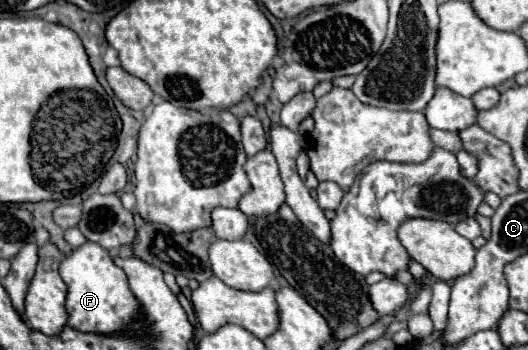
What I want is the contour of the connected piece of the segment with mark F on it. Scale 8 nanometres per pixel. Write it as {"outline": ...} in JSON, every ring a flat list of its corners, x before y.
{"outline":[[85,242,59,262,59,274,67,284,67,324,81,332,117,334,129,322,139,318,139,302,129,290,125,272,115,266,111,254,95,242]]}

